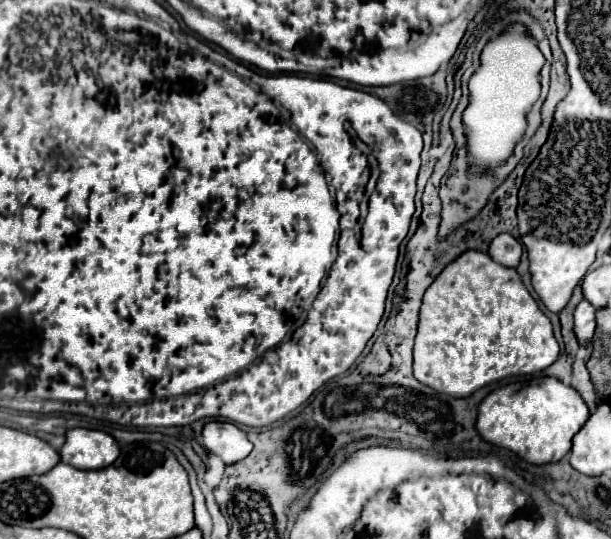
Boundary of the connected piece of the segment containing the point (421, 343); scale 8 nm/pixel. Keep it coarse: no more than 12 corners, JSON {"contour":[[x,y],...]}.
{"contour":[[482,251],[424,293],[414,377],[454,399],[558,359]]}

